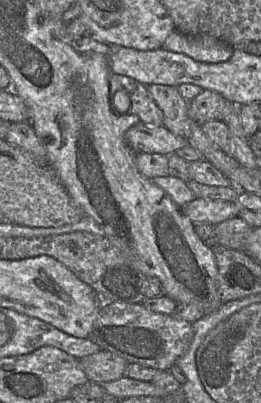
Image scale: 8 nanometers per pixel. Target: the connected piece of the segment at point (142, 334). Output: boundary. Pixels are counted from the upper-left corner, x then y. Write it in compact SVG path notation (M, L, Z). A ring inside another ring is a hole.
M103 303L88 338L101 350L109 351L128 363L155 370L169 370L188 350L194 337L193 325L171 315L155 313L142 304Z

